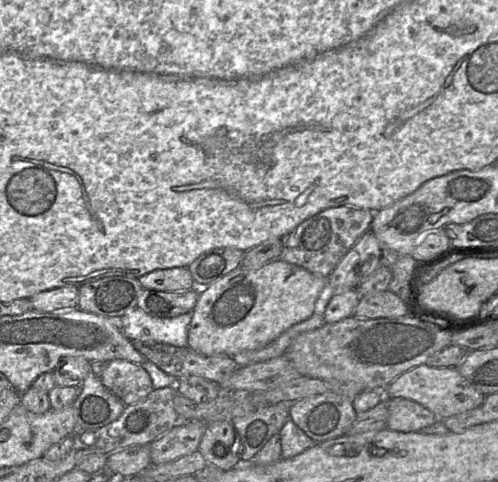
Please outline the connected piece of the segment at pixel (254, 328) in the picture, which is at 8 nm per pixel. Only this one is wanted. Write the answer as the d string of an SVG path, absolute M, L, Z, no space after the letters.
M279 258L258 269L239 266L209 286L199 288L188 328L187 346L204 355L225 354L230 357L243 351L263 348L291 326L311 317L316 300L327 287L328 277L315 275Z

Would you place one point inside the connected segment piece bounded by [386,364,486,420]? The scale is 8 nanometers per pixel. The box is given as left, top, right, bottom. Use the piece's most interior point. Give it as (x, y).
(444, 391)

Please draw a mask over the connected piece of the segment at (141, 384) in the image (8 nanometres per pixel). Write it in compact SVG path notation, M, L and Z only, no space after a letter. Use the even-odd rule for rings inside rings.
M127 360L108 362L100 380L125 406L143 400L154 389L148 372L141 365Z

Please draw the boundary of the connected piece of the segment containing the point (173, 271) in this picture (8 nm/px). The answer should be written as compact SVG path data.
M187 267L155 269L138 278L143 288L160 291L187 291L195 287Z

